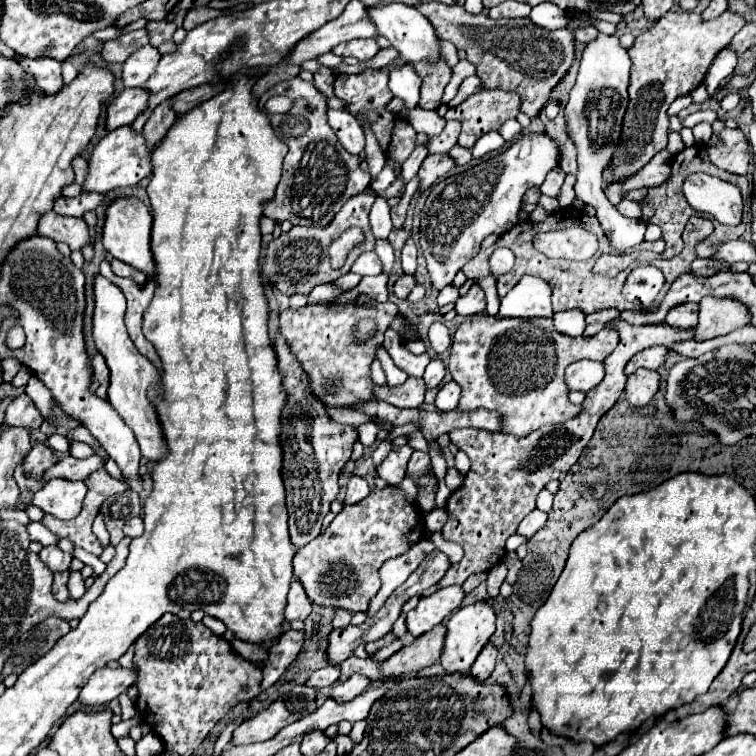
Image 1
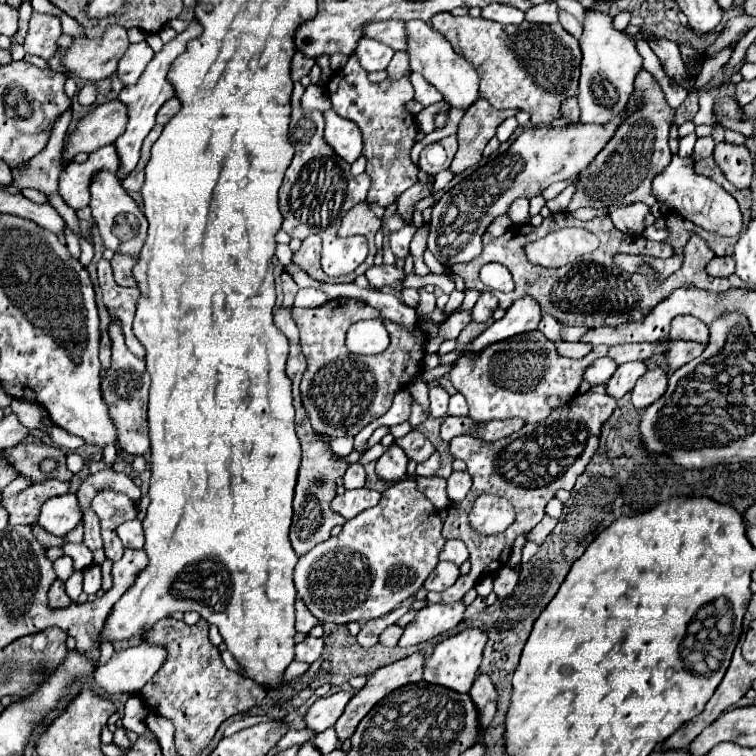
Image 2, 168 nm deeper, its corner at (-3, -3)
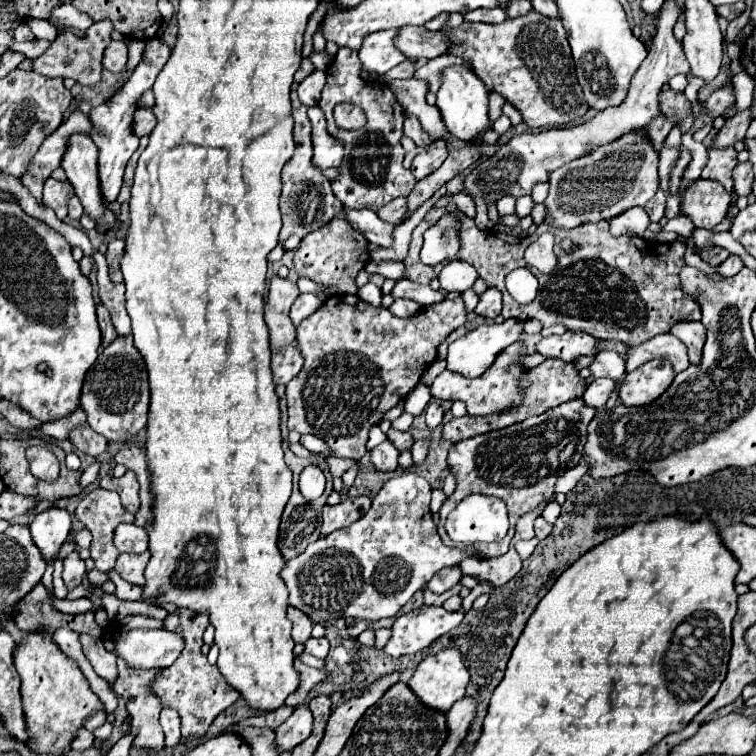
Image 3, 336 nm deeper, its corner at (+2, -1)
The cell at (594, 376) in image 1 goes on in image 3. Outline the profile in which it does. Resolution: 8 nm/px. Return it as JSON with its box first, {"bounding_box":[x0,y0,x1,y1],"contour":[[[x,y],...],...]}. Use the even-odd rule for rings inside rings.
{"bounding_box":[589,351,625,379],"contour":[[[601,351],[595,355],[595,361],[589,365],[593,377],[611,377],[619,379],[625,373],[625,359],[615,351]]]}

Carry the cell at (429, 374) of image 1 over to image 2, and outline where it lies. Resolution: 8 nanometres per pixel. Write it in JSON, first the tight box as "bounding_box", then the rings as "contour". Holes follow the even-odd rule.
{"bounding_box":[430,387,450,419],"contour":[[[434,387],[434,389],[430,391],[430,415],[432,415],[434,419],[446,417],[448,399],[450,399],[450,395],[448,395],[442,387]]]}

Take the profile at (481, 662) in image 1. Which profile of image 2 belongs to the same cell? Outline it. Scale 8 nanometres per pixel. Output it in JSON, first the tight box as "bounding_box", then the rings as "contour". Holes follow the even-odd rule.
{"bounding_box":[468,675,496,731],"contour":[[[478,675],[472,689],[468,691],[468,695],[480,713],[478,727],[482,727],[482,731],[484,731],[496,713],[496,689],[494,689],[492,681],[486,679],[486,675]]]}

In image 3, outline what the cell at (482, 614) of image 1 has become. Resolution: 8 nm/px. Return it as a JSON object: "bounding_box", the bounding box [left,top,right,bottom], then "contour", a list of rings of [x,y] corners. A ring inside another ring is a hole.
{"bounding_box":[407,647,469,711],"contour":[[[447,647],[447,649],[441,649],[441,651],[435,653],[435,655],[425,657],[425,659],[417,665],[417,669],[415,669],[415,673],[413,673],[413,677],[409,679],[407,685],[415,691],[415,695],[417,695],[427,707],[437,709],[437,711],[449,711],[451,705],[465,695],[467,683],[469,683],[469,669],[467,669],[467,665],[465,665],[463,653],[461,653],[459,649],[455,649],[455,647]]]}

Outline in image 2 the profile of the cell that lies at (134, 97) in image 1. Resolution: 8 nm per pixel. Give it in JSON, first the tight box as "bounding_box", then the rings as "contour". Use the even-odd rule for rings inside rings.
{"bounding_box":[62,103,126,163],"contour":[[[104,103],[80,119],[62,147],[62,163],[70,163],[78,153],[92,153],[114,143],[126,129],[126,105]]]}

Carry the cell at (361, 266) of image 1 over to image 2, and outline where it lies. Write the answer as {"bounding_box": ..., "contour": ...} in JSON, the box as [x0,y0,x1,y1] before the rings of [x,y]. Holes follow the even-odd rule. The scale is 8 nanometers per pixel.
{"bounding_box":[366,265,406,291],"contour":[[[374,265],[366,271],[366,277],[378,289],[382,289],[382,287],[392,287],[394,289],[396,287],[396,291],[402,291],[404,289],[402,281],[406,279],[406,273],[404,273],[404,269],[390,267],[390,265],[380,265],[380,267]]]}

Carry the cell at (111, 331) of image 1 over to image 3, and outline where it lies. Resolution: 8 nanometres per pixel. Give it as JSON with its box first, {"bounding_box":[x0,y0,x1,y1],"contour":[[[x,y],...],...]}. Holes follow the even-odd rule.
{"bounding_box":[81,337,149,443],"contour":[[[117,337],[105,351],[105,359],[97,359],[85,375],[81,409],[87,413],[87,423],[93,431],[103,435],[111,443],[129,443],[145,429],[147,407],[149,407],[149,385],[147,369],[141,353],[135,349],[131,337]],[[121,375],[121,379],[111,379]]]}

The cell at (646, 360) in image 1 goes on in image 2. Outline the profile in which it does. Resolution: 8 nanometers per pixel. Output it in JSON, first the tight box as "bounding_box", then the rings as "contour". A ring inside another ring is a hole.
{"bounding_box":[606,361,646,399],"contour":[[[634,361],[634,363],[626,363],[626,365],[620,365],[616,369],[616,373],[608,379],[606,383],[606,393],[614,399],[620,399],[622,395],[626,395],[638,377],[642,377],[646,373],[646,365],[644,361]]]}

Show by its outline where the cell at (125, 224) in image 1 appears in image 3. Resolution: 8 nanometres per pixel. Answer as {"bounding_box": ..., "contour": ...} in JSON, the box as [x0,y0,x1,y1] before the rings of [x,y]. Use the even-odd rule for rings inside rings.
{"bounding_box":[61,133,121,231],"contour":[[[77,133],[69,139],[61,167],[65,169],[75,195],[81,199],[85,213],[95,217],[97,225],[117,231],[121,225],[119,215],[105,205],[101,197],[101,181],[97,177],[97,145],[93,145],[89,135]]]}

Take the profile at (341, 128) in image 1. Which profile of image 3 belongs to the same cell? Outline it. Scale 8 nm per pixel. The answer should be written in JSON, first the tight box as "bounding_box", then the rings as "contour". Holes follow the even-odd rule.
{"bounding_box":[309,107,345,169],"contour":[[[309,107],[309,119],[313,125],[313,163],[321,169],[339,167],[343,161],[345,145],[341,145],[341,141],[331,137],[331,133],[325,129],[325,113],[321,113],[321,107]]]}

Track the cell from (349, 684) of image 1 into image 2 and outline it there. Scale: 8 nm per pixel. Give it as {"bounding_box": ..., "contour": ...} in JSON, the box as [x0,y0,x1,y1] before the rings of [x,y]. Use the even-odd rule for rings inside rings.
{"bounding_box":[304,691,352,733],"contour":[[[338,691],[338,693],[332,693],[330,697],[316,699],[304,717],[306,727],[314,733],[320,733],[320,731],[332,727],[338,721],[338,717],[342,715],[350,697],[352,695],[348,691]]]}

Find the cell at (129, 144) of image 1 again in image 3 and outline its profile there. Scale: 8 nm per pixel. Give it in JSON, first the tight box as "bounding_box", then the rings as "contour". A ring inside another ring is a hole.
{"bounding_box":[43,177,75,221],"contour":[[[49,177],[43,185],[43,203],[47,207],[51,207],[61,221],[67,217],[67,201],[71,195],[75,195],[75,193],[67,181],[57,181],[57,179]]]}

